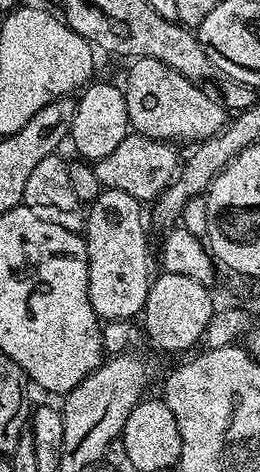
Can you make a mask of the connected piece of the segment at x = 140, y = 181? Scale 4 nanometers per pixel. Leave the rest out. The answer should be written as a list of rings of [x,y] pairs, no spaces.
[[[129,134],[122,138],[112,153],[92,164],[94,174],[98,174],[101,189],[123,190],[130,198],[141,202],[155,202],[171,186],[180,171],[182,156],[175,152],[167,140],[155,140],[149,136]]]

